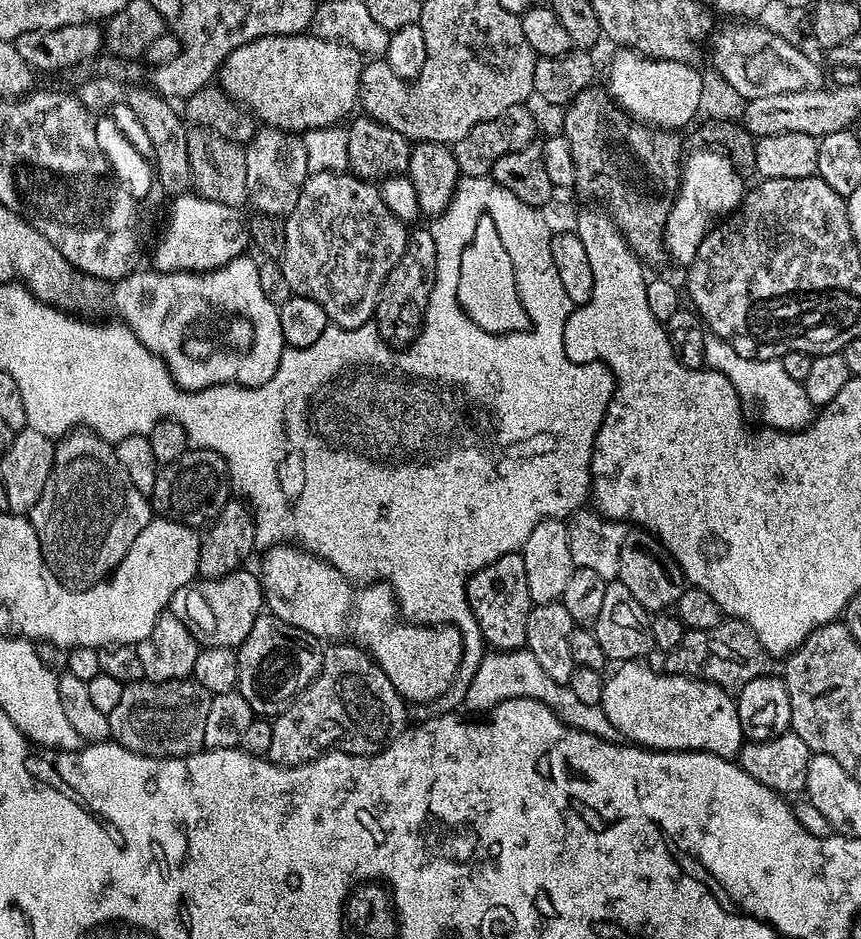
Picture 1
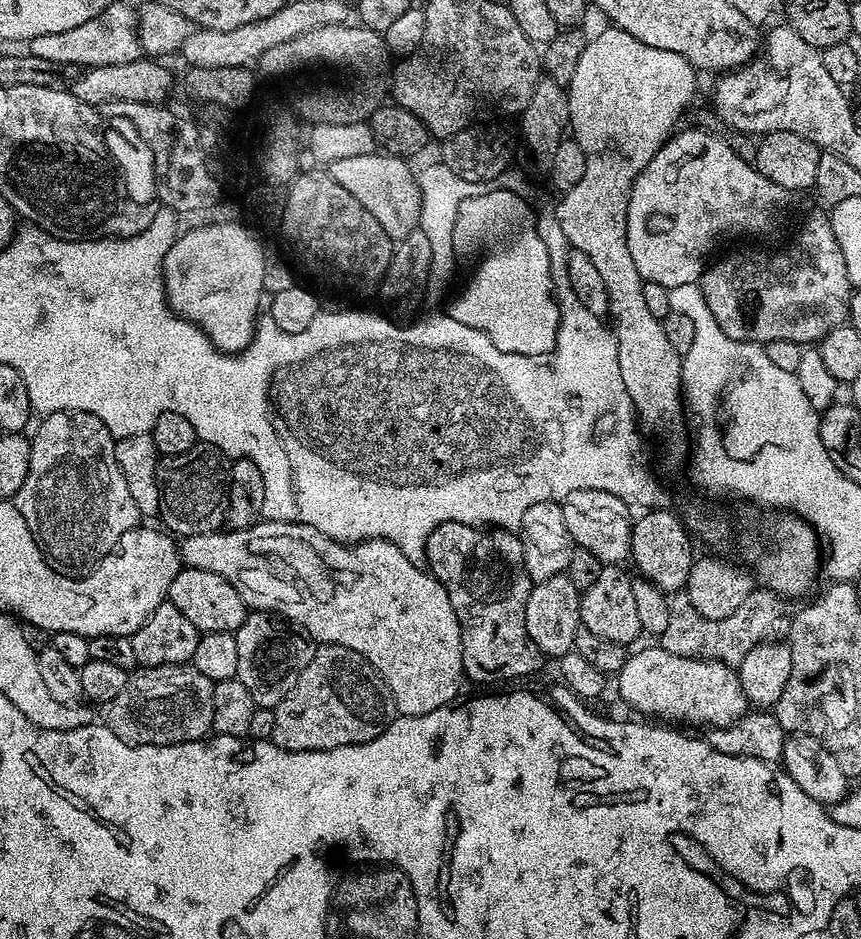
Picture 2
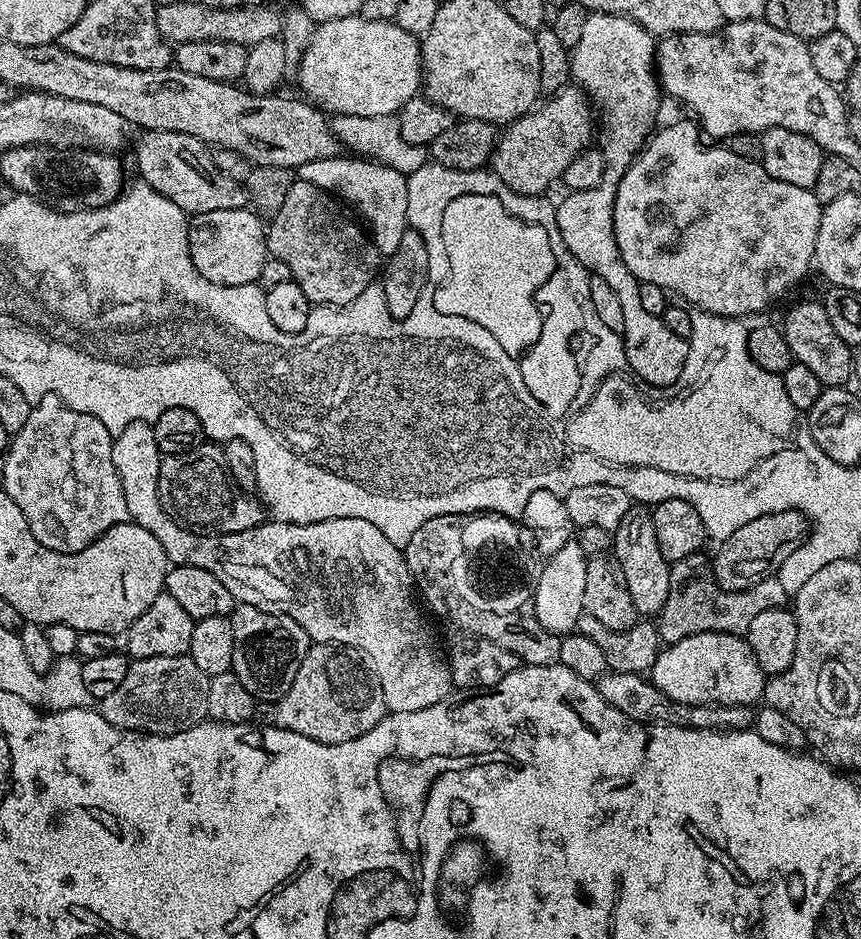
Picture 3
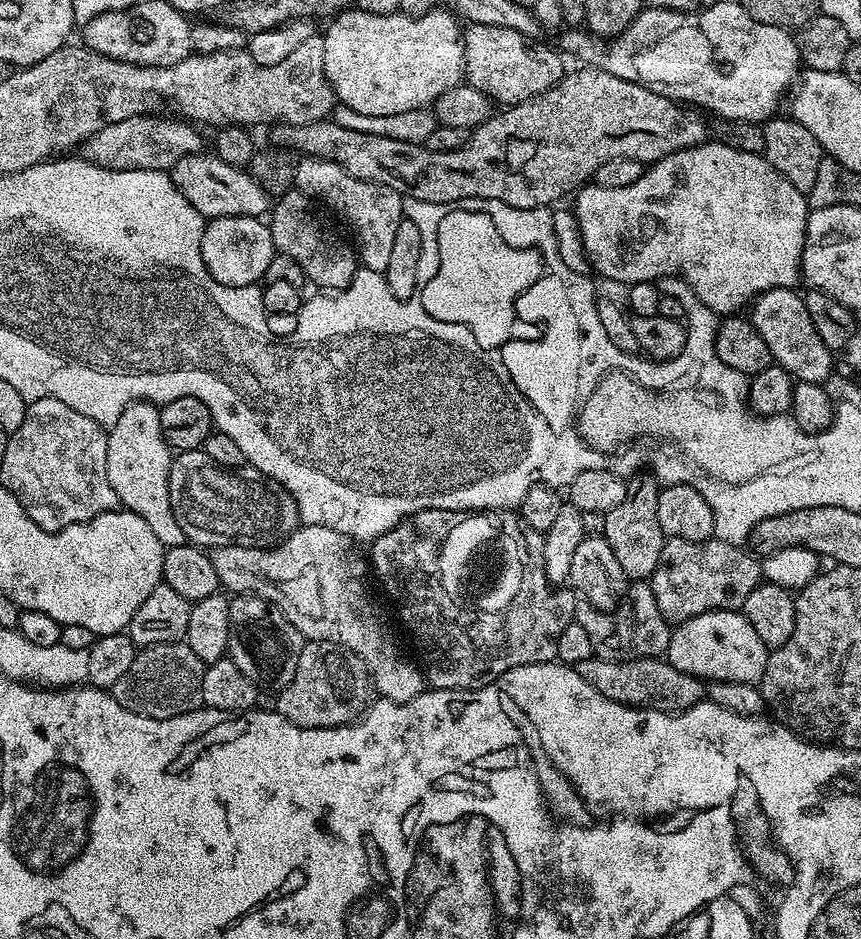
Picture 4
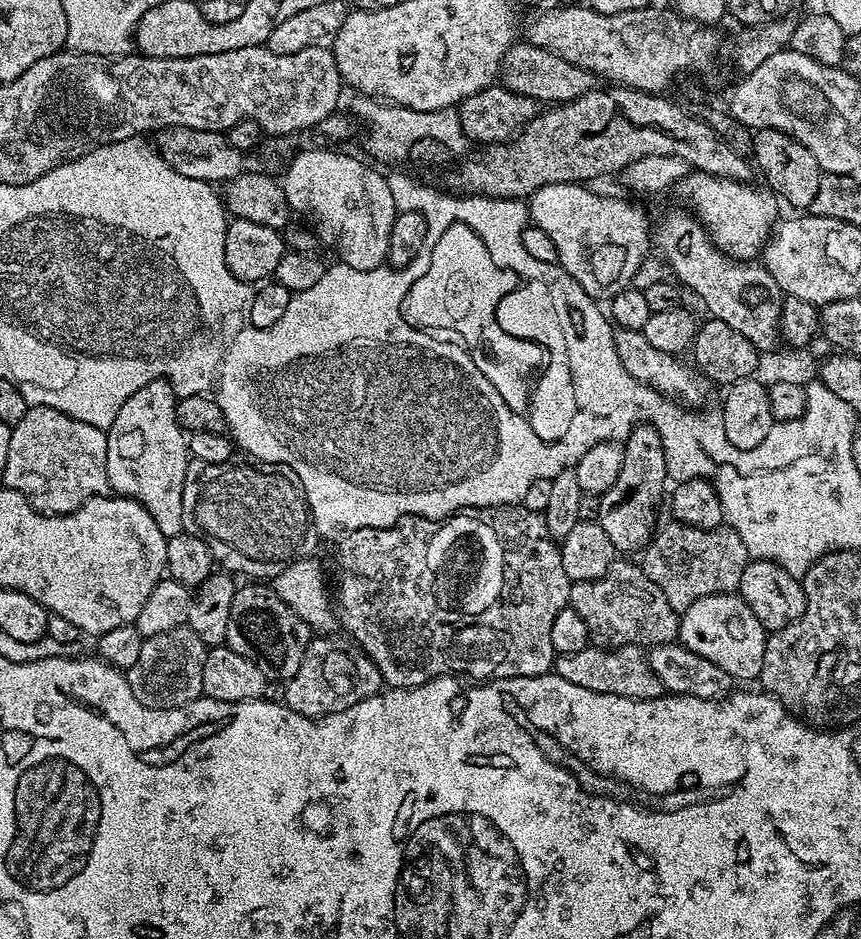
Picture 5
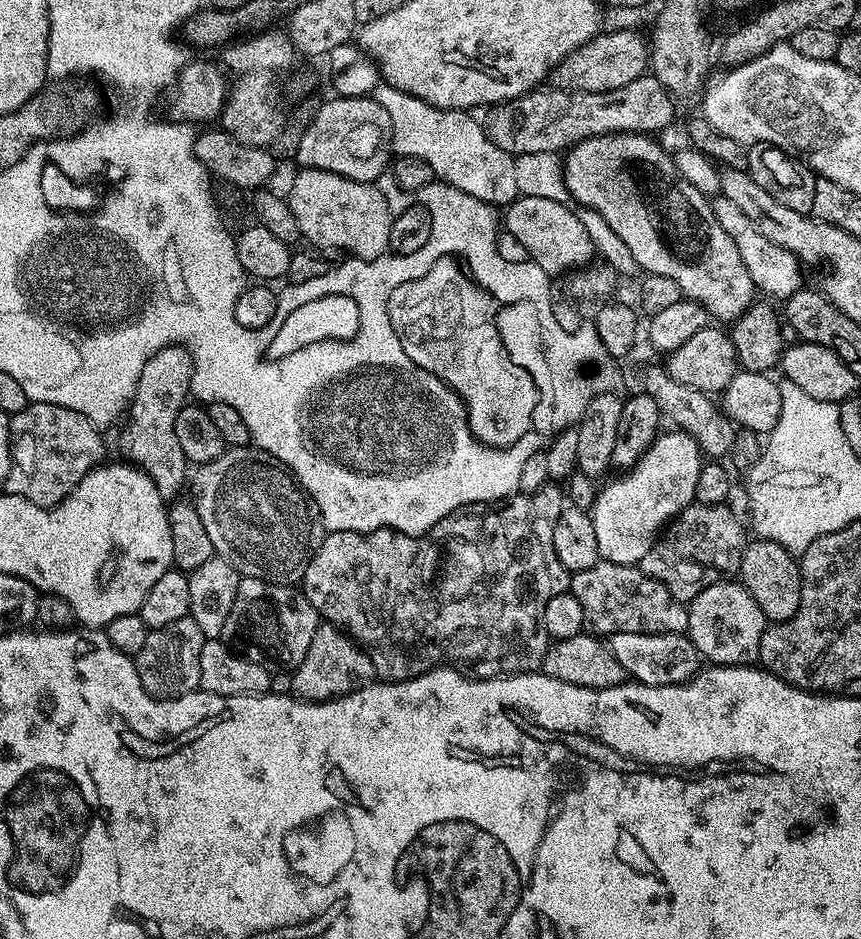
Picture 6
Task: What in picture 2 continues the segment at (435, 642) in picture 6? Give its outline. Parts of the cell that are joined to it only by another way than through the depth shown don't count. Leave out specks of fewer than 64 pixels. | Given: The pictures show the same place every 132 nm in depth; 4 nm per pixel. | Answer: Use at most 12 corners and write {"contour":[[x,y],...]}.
{"contour":[[442,522],[424,557],[476,684],[546,663],[519,535]]}

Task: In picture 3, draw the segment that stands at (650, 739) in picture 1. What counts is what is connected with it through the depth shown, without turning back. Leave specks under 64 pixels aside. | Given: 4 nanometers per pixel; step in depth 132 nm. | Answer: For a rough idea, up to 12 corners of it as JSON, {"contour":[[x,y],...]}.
{"contour":[[690,634],[650,679],[687,704],[755,705],[766,677],[747,639]]}

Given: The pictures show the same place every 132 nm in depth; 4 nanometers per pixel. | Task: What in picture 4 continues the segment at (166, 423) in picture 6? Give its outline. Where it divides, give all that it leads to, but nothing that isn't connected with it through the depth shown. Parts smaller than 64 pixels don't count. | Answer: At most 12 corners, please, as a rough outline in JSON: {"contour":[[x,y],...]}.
{"contour":[[136,400],[107,433],[121,505],[165,549],[185,543],[170,510],[174,452],[160,408]]}

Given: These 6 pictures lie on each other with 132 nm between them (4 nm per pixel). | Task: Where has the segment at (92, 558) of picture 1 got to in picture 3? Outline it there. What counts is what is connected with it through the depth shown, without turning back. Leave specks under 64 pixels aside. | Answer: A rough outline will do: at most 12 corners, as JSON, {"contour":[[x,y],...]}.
{"contour":[[55,396],[6,449],[30,534],[80,552],[129,523],[113,433]]}

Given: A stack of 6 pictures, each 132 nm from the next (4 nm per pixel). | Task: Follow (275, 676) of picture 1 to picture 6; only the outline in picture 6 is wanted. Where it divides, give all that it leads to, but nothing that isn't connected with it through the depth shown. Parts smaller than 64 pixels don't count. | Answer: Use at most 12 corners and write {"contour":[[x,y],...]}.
{"contour":[[244,576],[224,636],[292,670],[321,623],[299,587]]}

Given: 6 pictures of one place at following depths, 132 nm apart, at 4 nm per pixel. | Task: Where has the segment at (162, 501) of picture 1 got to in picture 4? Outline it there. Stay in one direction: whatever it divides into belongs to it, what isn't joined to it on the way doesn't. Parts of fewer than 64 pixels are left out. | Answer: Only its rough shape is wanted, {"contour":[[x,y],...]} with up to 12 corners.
{"contour":[[173,459],[185,541],[270,548],[301,527],[267,476]]}

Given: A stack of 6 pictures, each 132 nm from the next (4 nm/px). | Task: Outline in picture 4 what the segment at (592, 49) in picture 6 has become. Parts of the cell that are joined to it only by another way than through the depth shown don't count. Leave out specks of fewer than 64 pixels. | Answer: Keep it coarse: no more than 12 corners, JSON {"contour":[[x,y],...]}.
{"contour":[[468,24],[467,83],[497,105],[554,87],[565,57],[502,26]]}

